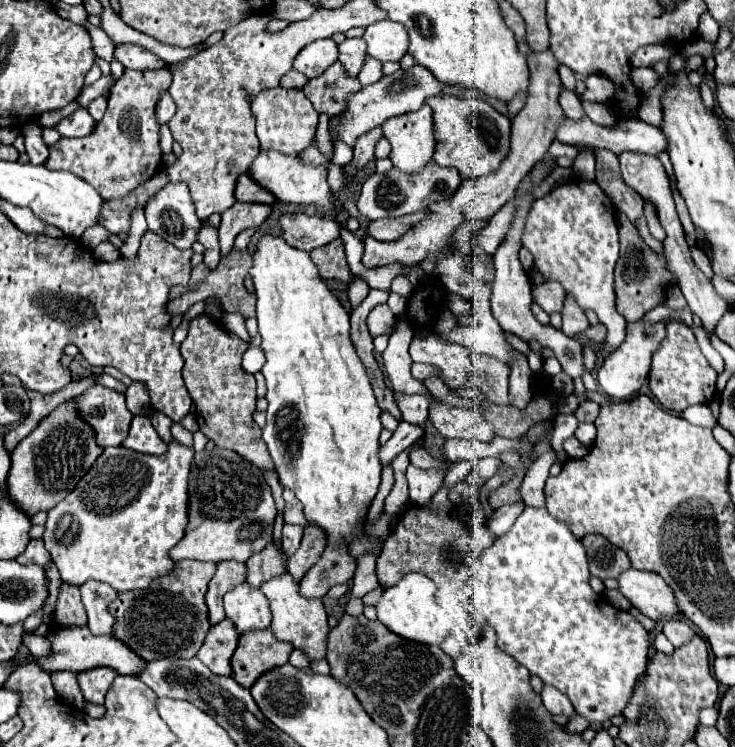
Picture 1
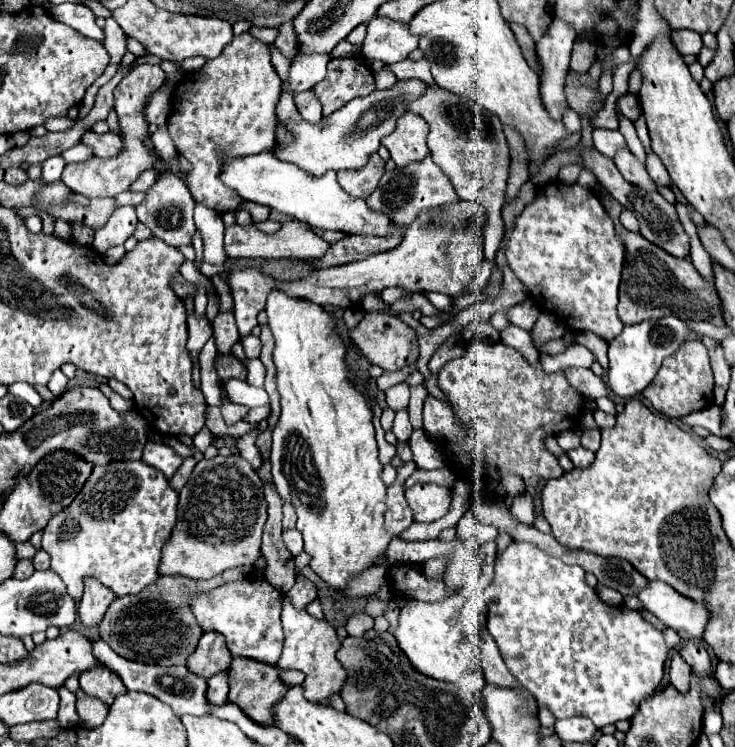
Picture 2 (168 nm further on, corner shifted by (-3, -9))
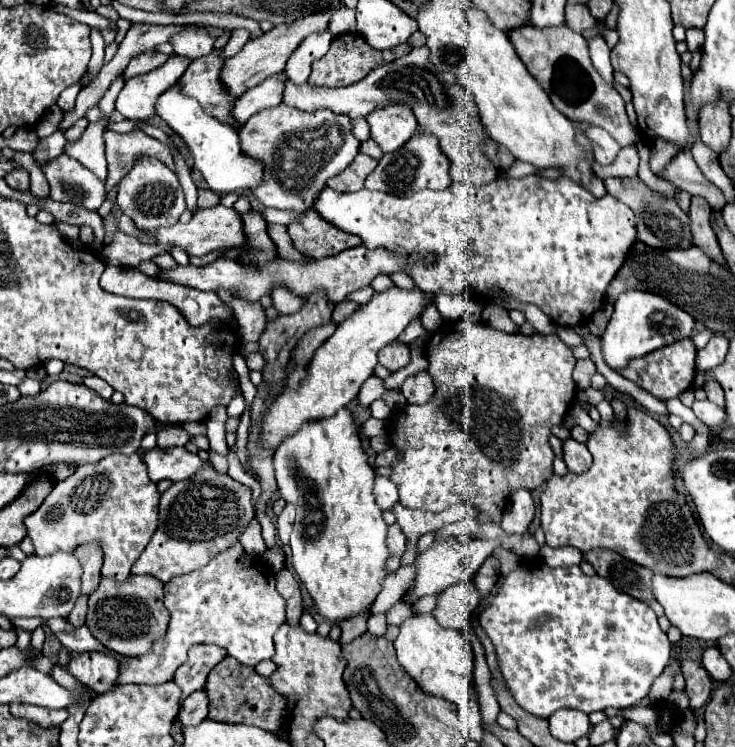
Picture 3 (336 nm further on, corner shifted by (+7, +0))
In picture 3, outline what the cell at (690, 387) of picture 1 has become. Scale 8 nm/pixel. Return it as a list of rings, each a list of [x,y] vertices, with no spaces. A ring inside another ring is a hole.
[[[683,339],[677,341],[669,347],[661,347],[657,351],[651,351],[649,355],[645,355],[645,359],[631,359],[629,367],[623,367],[621,371],[617,371],[619,375],[623,375],[625,379],[633,381],[635,385],[639,385],[641,389],[649,391],[651,395],[655,395],[657,399],[671,399],[677,397],[679,393],[687,391],[693,385],[695,379],[695,345],[691,339]]]

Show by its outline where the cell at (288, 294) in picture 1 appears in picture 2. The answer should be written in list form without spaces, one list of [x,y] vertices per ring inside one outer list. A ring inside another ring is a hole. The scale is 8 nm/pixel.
[[[275,288],[269,292],[267,296],[267,306],[265,306],[265,312],[267,312],[267,324],[273,332],[273,338],[275,338],[275,348],[273,348],[273,364],[277,368],[277,374],[275,374],[275,382],[277,382],[277,390],[281,394],[281,416],[277,420],[277,426],[273,430],[273,448],[271,448],[271,474],[273,474],[273,482],[275,482],[275,488],[279,492],[279,496],[293,504],[295,510],[297,510],[297,530],[303,534],[303,540],[305,540],[305,552],[311,556],[311,568],[333,588],[333,590],[343,590],[347,580],[355,574],[359,574],[361,570],[369,568],[385,550],[387,550],[387,544],[391,542],[391,534],[387,534],[383,530],[383,514],[385,514],[385,482],[381,480],[381,472],[383,472],[383,466],[379,462],[379,456],[377,456],[377,440],[375,440],[375,428],[373,428],[373,414],[371,414],[371,408],[365,400],[365,396],[353,386],[353,382],[349,380],[349,370],[345,366],[345,342],[343,338],[339,336],[337,332],[337,318],[331,310],[327,310],[325,306],[319,306],[319,304],[313,304],[309,300],[301,300],[301,298],[291,298],[287,296],[283,290]]]

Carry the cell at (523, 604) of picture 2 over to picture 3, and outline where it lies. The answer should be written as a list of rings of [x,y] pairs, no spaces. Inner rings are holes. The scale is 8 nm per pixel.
[[[541,559],[521,563],[505,577],[491,605],[481,611],[479,625],[495,645],[499,669],[517,705],[545,719],[559,709],[555,705],[587,705],[575,707],[583,713],[607,707],[635,707],[649,695],[653,681],[665,669],[671,653],[671,643],[659,629],[657,615],[647,603],[619,593],[599,575],[585,575],[577,565],[553,569]]]

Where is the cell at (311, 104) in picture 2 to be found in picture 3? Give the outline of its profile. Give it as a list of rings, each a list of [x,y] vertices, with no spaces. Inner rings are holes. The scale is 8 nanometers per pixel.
[[[325,29],[319,33],[311,33],[309,37],[305,37],[299,43],[299,47],[287,59],[287,67],[285,67],[285,73],[289,75],[289,79],[293,83],[305,83],[307,81],[307,77],[311,73],[311,63],[329,51],[331,39],[333,39],[331,31]]]

